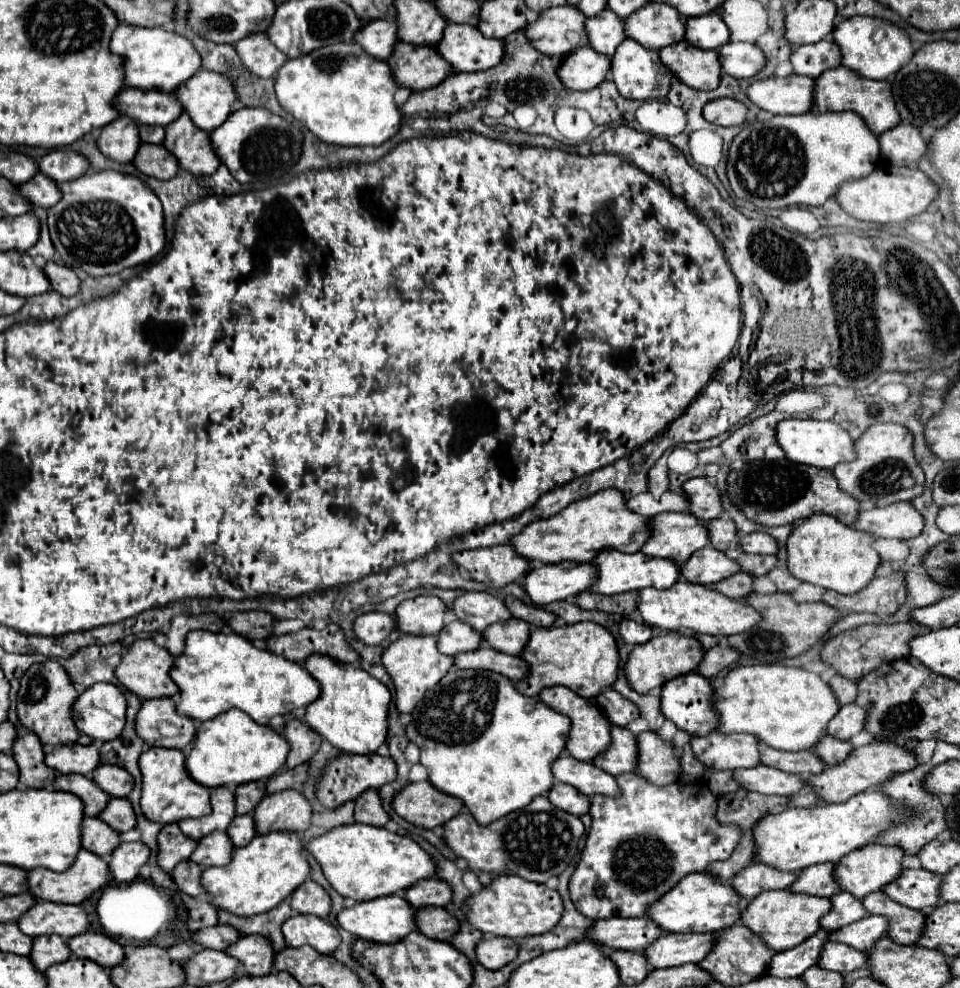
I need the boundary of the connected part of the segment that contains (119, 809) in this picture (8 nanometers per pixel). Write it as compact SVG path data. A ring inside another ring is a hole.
M108 799L106 807L98 815L98 819L108 823L118 833L130 831L134 827L134 821L136 821L132 805L128 799Z

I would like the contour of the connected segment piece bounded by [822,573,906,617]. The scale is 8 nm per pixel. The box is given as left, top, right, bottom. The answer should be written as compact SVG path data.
M900 573L876 577L854 595L840 595L826 591L822 603L838 609L840 613L878 613L880 617L892 615L906 601L906 585Z

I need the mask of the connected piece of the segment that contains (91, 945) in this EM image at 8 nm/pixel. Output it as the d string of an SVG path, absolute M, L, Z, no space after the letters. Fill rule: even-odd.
M88 931L88 933L82 933L82 935L76 935L76 937L70 937L66 941L68 949L72 951L74 957L80 957L80 959L90 959L98 965L102 965L104 969L112 969L116 965L122 963L124 959L124 949L108 935L104 933L94 933L94 931Z

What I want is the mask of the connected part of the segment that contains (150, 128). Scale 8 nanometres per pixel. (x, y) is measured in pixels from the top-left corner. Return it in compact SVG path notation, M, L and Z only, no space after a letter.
M140 125L140 141L142 143L162 143L164 141L164 127L158 125Z

